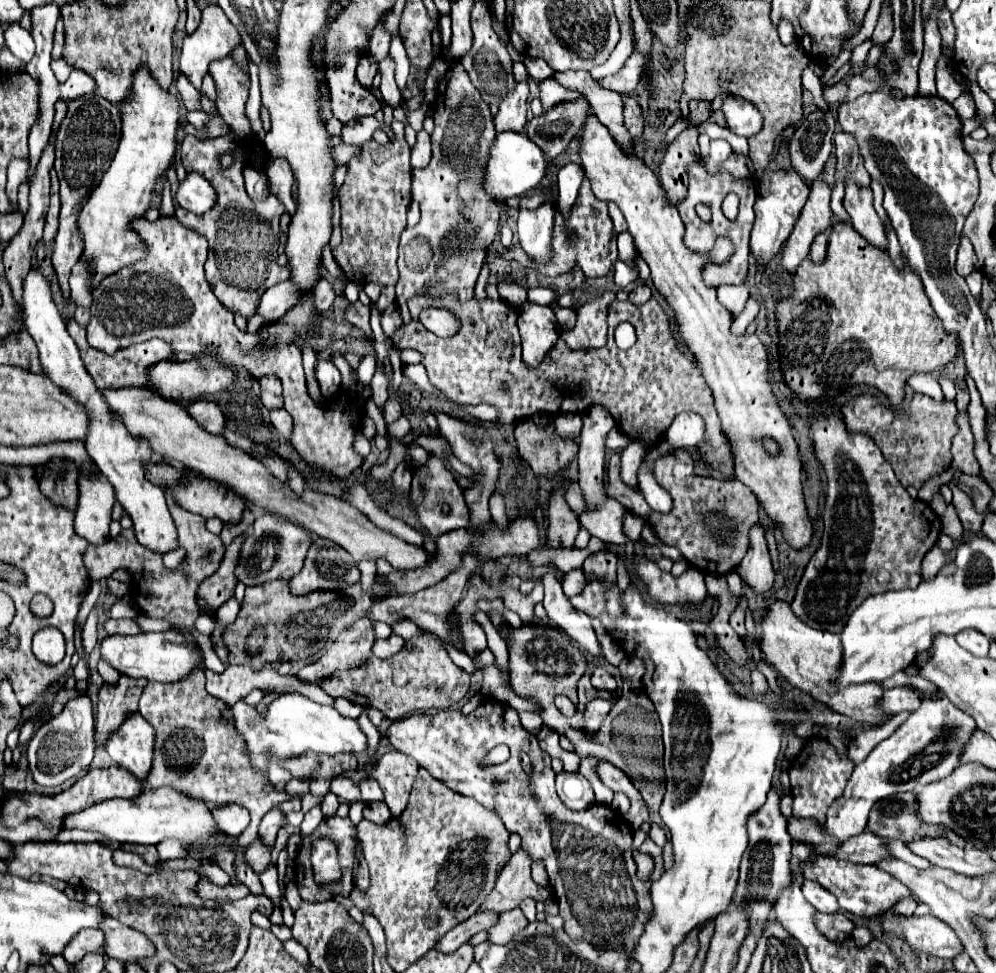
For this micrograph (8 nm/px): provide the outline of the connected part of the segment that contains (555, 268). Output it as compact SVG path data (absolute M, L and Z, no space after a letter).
M584 180L578 192L576 202L572 204L570 216L564 220L564 216L560 214L560 210L556 210L556 224L554 224L554 240L552 240L552 248L554 248L554 260L550 260L550 264L534 264L534 260L530 260L530 256L526 256L526 252L522 252L520 244L514 244L512 248L505 249L500 256L506 260L514 260L518 264L522 264L524 268L536 270L544 276L554 278L556 274L566 274L572 272L574 266L578 266L586 278L602 278L610 272L614 260L618 260L618 250L616 250L616 230L612 226L612 220L608 216L608 204L602 204L592 188L590 182Z

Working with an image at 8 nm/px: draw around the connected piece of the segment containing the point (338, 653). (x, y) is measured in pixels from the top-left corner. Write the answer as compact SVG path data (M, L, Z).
M360 618L342 630L342 634L330 644L330 648L322 654L320 660L298 670L296 678L320 686L320 680L324 678L332 678L342 670L358 668L360 664L366 664L372 656L374 640L376 638L372 630L372 620Z

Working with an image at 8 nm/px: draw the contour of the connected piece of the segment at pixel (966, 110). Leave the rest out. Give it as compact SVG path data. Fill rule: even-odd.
M962 94L954 100L954 108L960 116L960 120L968 120L974 116L974 100L970 100L970 94Z

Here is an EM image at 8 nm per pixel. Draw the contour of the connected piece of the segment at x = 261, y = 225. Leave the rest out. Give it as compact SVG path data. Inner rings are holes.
M222 136L216 140L196 140L186 138L180 144L180 158L184 168L190 172L200 172L216 190L218 200L214 208L202 216L196 216L186 210L174 212L174 216L188 228L204 234L210 250L206 260L206 280L210 282L216 298L228 308L232 314L240 314L248 320L258 310L258 300L266 288L284 282L290 278L290 270L278 266L278 246L280 246L280 216L286 212L284 204L270 192L268 200L254 202L248 198L244 190L242 178L242 162L246 160L244 154L236 152L240 142L236 136ZM234 154L234 164L230 168L222 168L220 156Z

